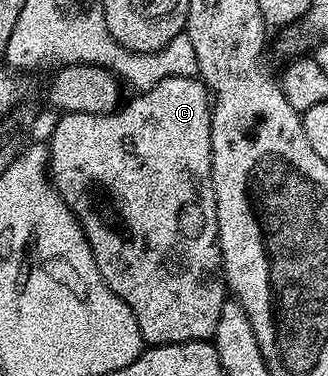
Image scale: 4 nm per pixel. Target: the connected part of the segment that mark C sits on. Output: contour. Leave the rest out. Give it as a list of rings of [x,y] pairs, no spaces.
[[[166,77],[161,79],[161,83],[154,85],[152,89],[144,89],[132,101],[124,100],[119,108],[111,113],[63,113],[60,121],[56,123],[55,130],[51,133],[49,140],[49,176],[51,184],[61,195],[61,199],[69,206],[71,213],[79,221],[79,226],[83,228],[85,239],[93,251],[93,259],[97,263],[97,271],[101,271],[101,279],[121,298],[125,304],[133,311],[133,319],[137,319],[137,327],[141,331],[144,342],[148,346],[172,345],[182,341],[211,341],[217,331],[217,319],[221,319],[223,302],[228,300],[229,290],[226,281],[223,279],[223,256],[219,250],[219,228],[217,227],[217,203],[215,202],[215,188],[213,187],[213,175],[211,174],[211,106],[213,104],[212,94],[199,77]]]

